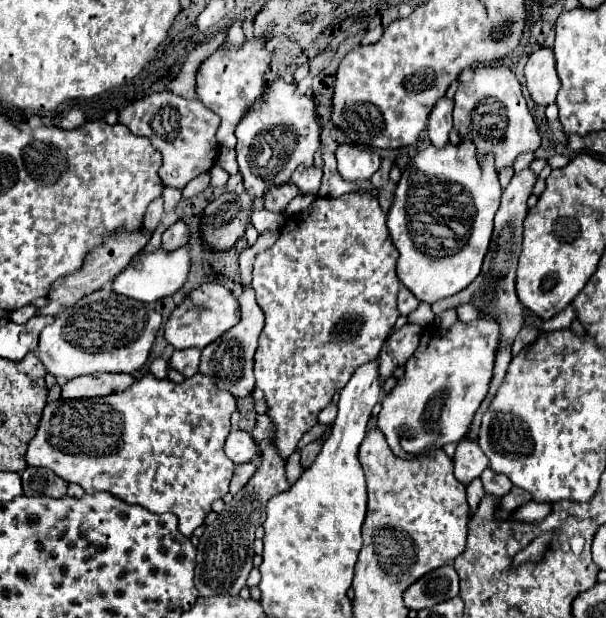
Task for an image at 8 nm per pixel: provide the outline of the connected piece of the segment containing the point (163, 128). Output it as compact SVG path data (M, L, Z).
M171 91L153 93L123 107L119 111L119 123L127 125L133 135L145 135L153 147L161 151L163 165L159 169L159 177L163 185L169 187L183 189L191 179L209 171L219 153L219 145L215 141L215 131L219 127L217 115L201 101L189 101Z

